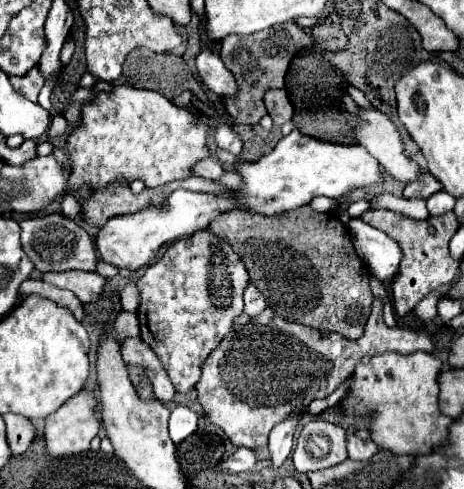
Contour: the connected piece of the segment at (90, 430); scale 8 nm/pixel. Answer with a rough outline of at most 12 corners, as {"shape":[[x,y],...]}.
{"shape":[[80,391],[46,423],[48,453],[76,455],[100,431],[96,395]]}

